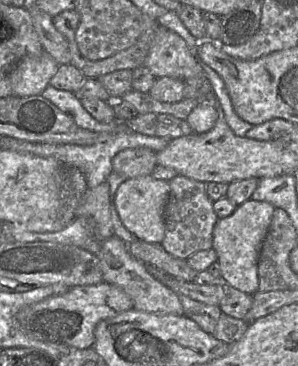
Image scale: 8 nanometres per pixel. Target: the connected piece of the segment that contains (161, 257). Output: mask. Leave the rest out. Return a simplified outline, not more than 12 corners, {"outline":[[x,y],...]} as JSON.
{"outline":[[136,239],[129,252],[177,279],[193,282],[198,272],[161,243]]}

